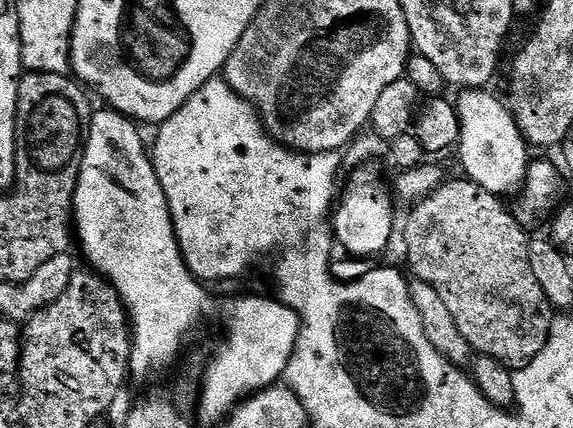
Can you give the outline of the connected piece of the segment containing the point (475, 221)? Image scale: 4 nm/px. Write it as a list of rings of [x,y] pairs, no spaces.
[[[468,179],[460,180],[446,180],[431,196],[424,197],[422,201],[416,202],[410,208],[413,210],[410,211],[409,218],[405,221],[405,253],[409,256],[410,267],[413,268],[412,276],[416,280],[431,283],[431,287],[435,287],[436,293],[442,297],[444,305],[451,311],[451,316],[455,319],[459,331],[463,331],[463,339],[467,339],[467,343],[472,347],[474,354],[499,359],[499,363],[503,363],[509,369],[516,371],[525,365],[530,365],[535,359],[535,355],[539,355],[539,351],[543,351],[543,347],[549,342],[549,332],[553,326],[555,310],[549,304],[548,297],[543,293],[543,289],[539,287],[534,272],[531,271],[530,256],[528,254],[530,234],[516,221],[510,206],[505,206],[501,202],[504,200],[498,194],[487,191],[487,187],[479,187],[479,183]]]

